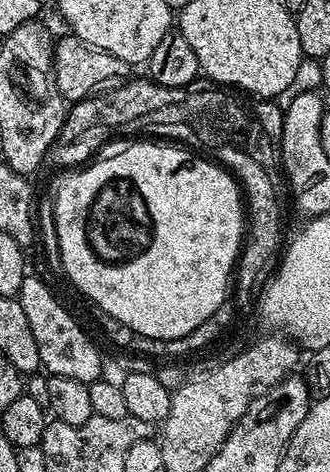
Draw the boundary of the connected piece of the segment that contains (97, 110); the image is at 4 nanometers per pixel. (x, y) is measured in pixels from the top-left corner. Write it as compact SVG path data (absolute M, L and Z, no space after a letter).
M147 75L135 77L128 78L125 82L114 87L100 90L96 94L74 102L66 110L63 127L60 129L55 142L56 146L66 146L68 143L80 141L97 127L122 128L123 125L146 113L185 101L189 95L193 95L197 90L194 84L183 88L163 87L162 84L155 83Z

